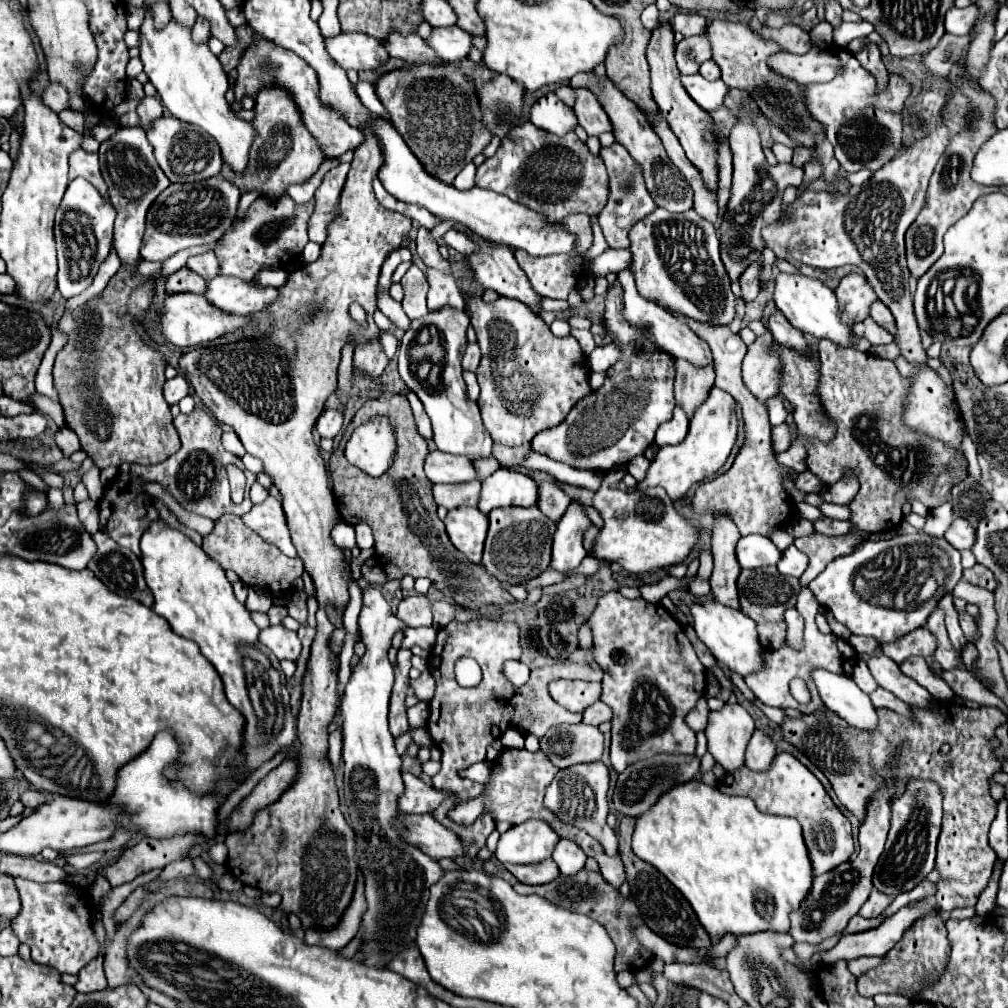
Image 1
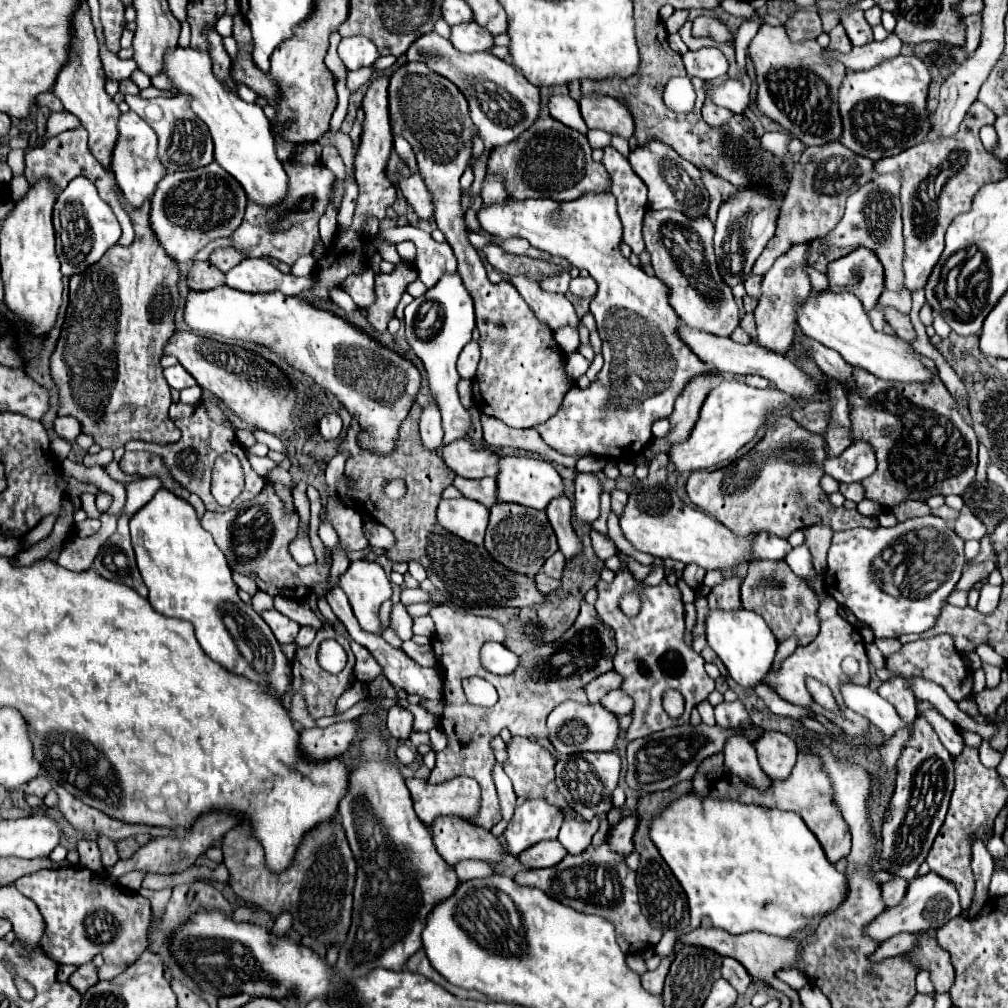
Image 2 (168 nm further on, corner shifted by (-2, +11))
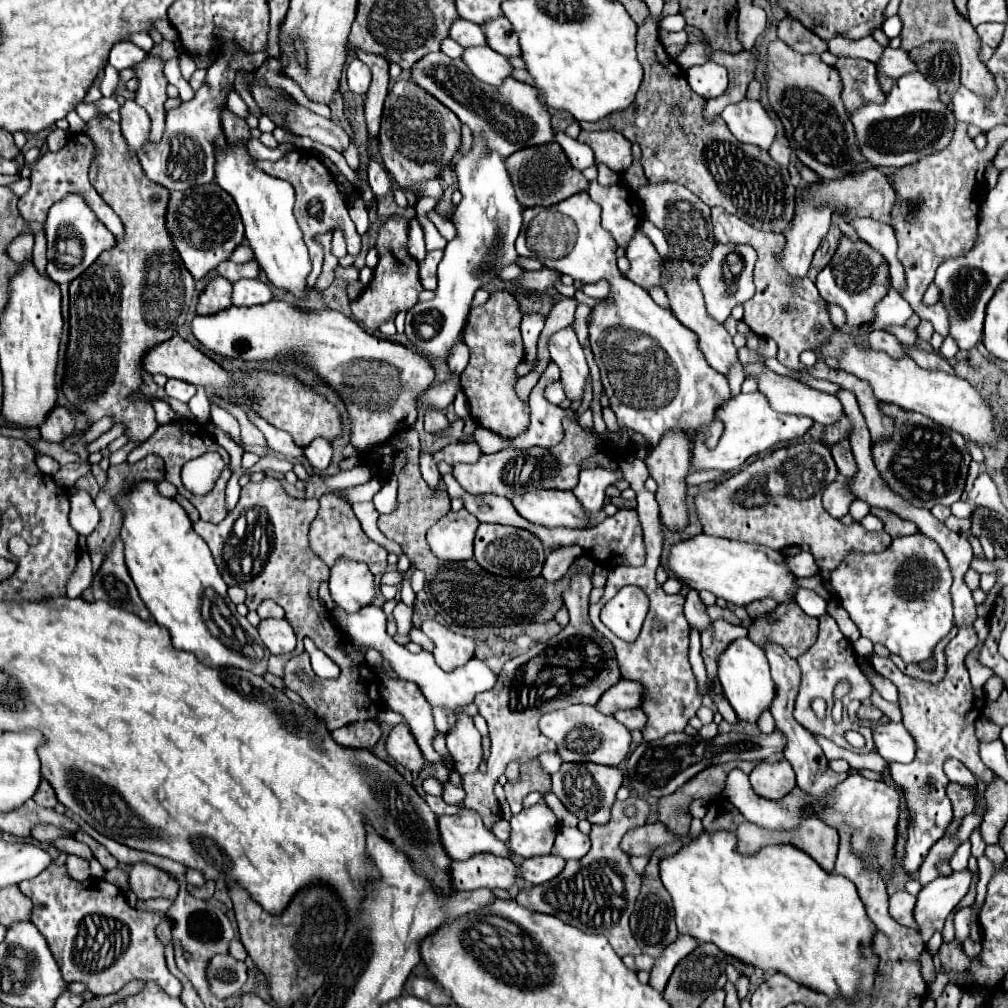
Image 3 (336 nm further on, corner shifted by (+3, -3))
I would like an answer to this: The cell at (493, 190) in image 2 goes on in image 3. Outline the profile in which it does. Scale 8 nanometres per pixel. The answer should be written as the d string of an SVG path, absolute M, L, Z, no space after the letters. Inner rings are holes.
M473 135L473 145L469 153L461 155L455 165L459 191L463 195L451 217L457 235L453 241L447 243L445 255L439 263L439 285L435 289L435 299L417 303L407 311L405 319L405 333L411 345L421 355L429 355L433 359L447 359L451 345L461 339L461 331L465 329L467 313L475 291L493 281L499 269L515 263L519 257L515 251L515 239L523 225L523 207L515 197L511 177L503 161L505 159L497 151L487 149L481 135ZM421 325L431 325L435 329L435 335L423 339L419 335Z

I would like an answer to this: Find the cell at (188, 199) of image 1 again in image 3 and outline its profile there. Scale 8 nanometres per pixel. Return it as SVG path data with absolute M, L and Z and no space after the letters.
M217 183L193 187L191 191L173 191L167 207L167 227L183 263L195 279L203 279L215 271L243 243L243 223L237 205Z

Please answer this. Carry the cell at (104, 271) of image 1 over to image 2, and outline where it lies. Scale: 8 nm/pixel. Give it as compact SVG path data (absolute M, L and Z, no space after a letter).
M78 127L78 129L70 129L70 131L64 131L56 137L50 137L42 147L38 149L32 149L26 153L26 169L24 169L24 175L28 179L28 183L34 183L38 177L42 175L48 175L52 181L54 181L54 187L58 191L62 191L74 177L78 175L84 175L88 177L96 187L98 187L98 193L100 197L112 207L120 227L122 227L122 237L118 239L118 245L130 245L132 239L134 239L134 229L132 229L132 221L130 221L130 215L126 213L126 209L120 205L120 197L118 197L118 191L116 191L116 179L114 179L114 173L110 173L90 151L88 147L88 133L84 127Z

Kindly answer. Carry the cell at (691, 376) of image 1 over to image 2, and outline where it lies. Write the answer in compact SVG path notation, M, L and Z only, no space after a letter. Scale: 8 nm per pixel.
M700 373L688 381L686 389L678 395L674 411L670 415L670 423L672 423L670 435L666 435L664 439L654 439L652 443L646 445L644 455L648 459L652 459L656 451L666 453L666 449L670 449L670 445L674 441L684 441L690 435L690 429L694 427L694 423L698 419L700 407L712 389L712 381L714 381L712 373Z

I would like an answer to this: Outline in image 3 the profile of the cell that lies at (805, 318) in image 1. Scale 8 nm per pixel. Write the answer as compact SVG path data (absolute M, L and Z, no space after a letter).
M839 329L831 335L831 339L827 343L821 345L821 353L839 355L841 369L851 371L859 379L869 381L869 385L873 387L873 393L879 401L893 403L893 405L899 405L901 409L921 413L921 415L933 419L935 423L947 427L951 431L957 431L959 435L963 435L965 441L975 443L979 447L983 447L983 445L997 447L999 435L993 425L995 417L993 417L991 405L965 379L947 375L943 371L941 373L925 371L911 357L891 359L889 355L885 355L881 351L873 351L873 349L861 351L857 347L857 339L853 339L849 333L843 333Z

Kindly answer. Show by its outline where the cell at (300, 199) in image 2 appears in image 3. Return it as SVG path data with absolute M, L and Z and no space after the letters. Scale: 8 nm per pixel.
M293 151L291 155L287 153L283 159L279 161L255 161L253 163L257 169L261 169L263 173L267 175L273 175L273 177L279 177L279 179L285 179L293 185L295 189L295 195L297 195L297 201L295 201L295 217L299 221L299 227L303 231L303 239L309 247L309 255L311 255L311 261L313 261L313 271L311 271L311 279L317 279L319 273L321 273L321 265L323 265L323 245L317 243L315 235L323 235L323 233L329 233L329 231L335 231L335 229L341 229L343 231L343 237L345 237L345 243L347 243L347 253L357 257L359 251L361 251L361 237L357 235L355 231L355 223L351 221L349 213L347 213L347 207L345 207L345 199L343 195L339 193L339 187L335 183L335 177L331 175L331 171L317 159L317 155L309 153L309 151Z

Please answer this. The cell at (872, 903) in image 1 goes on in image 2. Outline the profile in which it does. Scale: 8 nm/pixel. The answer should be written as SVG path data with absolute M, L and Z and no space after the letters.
M898 877L882 883L880 887L882 887L884 905L886 905L886 907L898 905L898 901L900 901L900 899L904 897L904 893L906 893L906 885L908 885L908 881L902 881L902 879L898 879Z

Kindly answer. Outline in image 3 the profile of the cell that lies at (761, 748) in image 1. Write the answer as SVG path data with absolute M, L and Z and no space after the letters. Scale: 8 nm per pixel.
M787 759L763 761L749 775L753 791L763 799L781 799L795 787L795 773Z

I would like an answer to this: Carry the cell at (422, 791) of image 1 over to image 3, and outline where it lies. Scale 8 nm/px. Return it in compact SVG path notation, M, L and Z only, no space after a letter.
M461 811L459 815L439 817L439 831L445 851L455 861L465 861L479 853L511 857L507 845L493 837L475 811Z

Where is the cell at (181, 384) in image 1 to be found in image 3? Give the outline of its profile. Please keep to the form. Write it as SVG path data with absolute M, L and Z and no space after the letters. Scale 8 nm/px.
M169 379L165 385L165 391L169 397L175 397L175 399L185 401L185 403L195 395L195 387L187 381L181 381L181 379Z

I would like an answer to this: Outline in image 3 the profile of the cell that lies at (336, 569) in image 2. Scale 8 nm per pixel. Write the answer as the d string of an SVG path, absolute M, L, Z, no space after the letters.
M335 493L323 495L321 499L321 507L319 513L315 517L315 521L311 523L311 531L309 531L309 545L313 549L313 553L323 559L323 563L327 563L329 567L339 559L339 557L349 557L349 559L361 559L365 561L369 567L373 567L373 575L379 575L385 571L387 567L387 551L383 547L379 547L375 541L371 541L363 529L359 519L355 517L351 505L341 499Z

